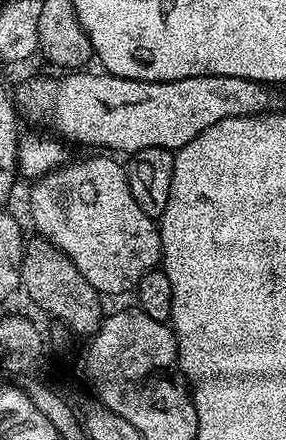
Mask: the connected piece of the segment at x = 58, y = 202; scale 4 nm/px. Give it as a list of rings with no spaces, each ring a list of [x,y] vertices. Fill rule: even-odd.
[[[96,156],[100,158],[80,158],[69,160],[49,174],[44,174],[31,183],[32,195],[28,198],[28,210],[32,213],[32,222],[36,225],[35,233],[41,238],[50,240],[70,260],[74,260],[74,268],[94,284],[94,288],[102,296],[108,294],[124,294],[135,291],[146,272],[157,269],[161,265],[160,228],[159,225],[138,208],[138,200],[130,192],[128,171],[123,165],[115,162],[112,156]]]

